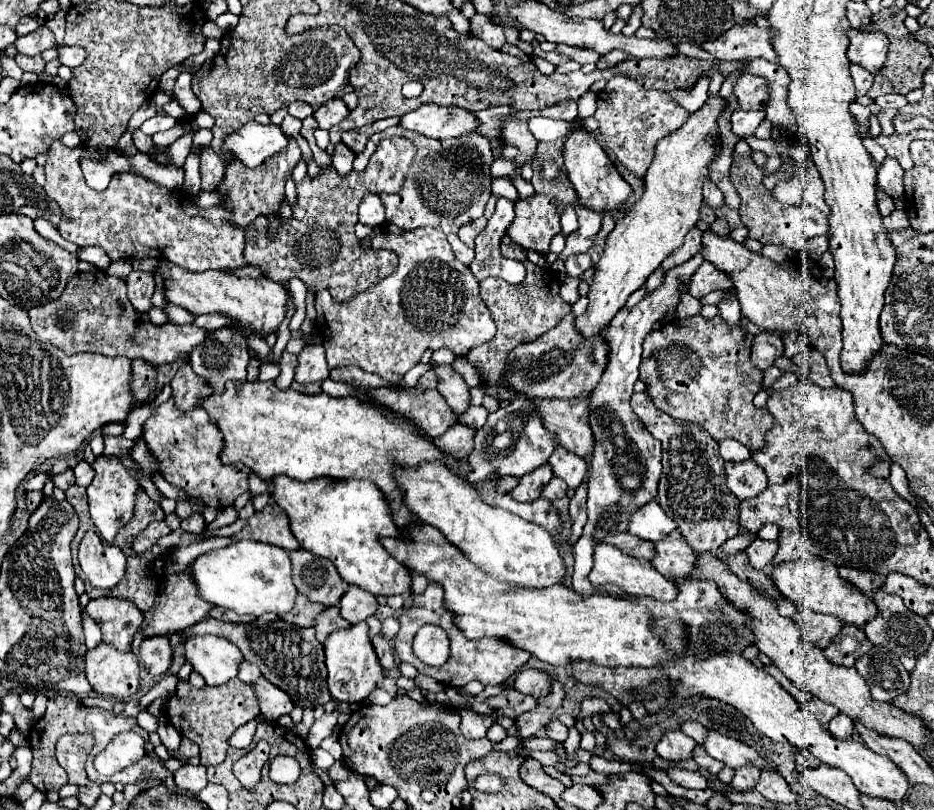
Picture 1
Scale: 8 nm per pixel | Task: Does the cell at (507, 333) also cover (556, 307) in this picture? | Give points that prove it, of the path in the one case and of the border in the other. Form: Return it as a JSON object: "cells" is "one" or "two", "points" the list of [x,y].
{"cells":"one","points":[[512,330],[535,329]]}

